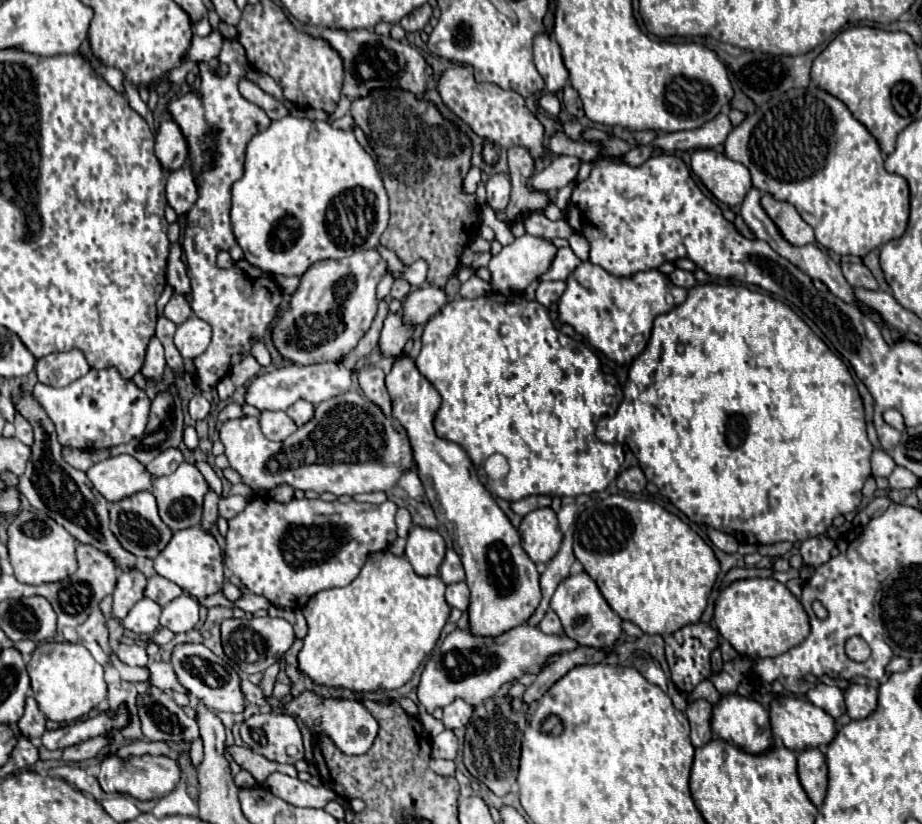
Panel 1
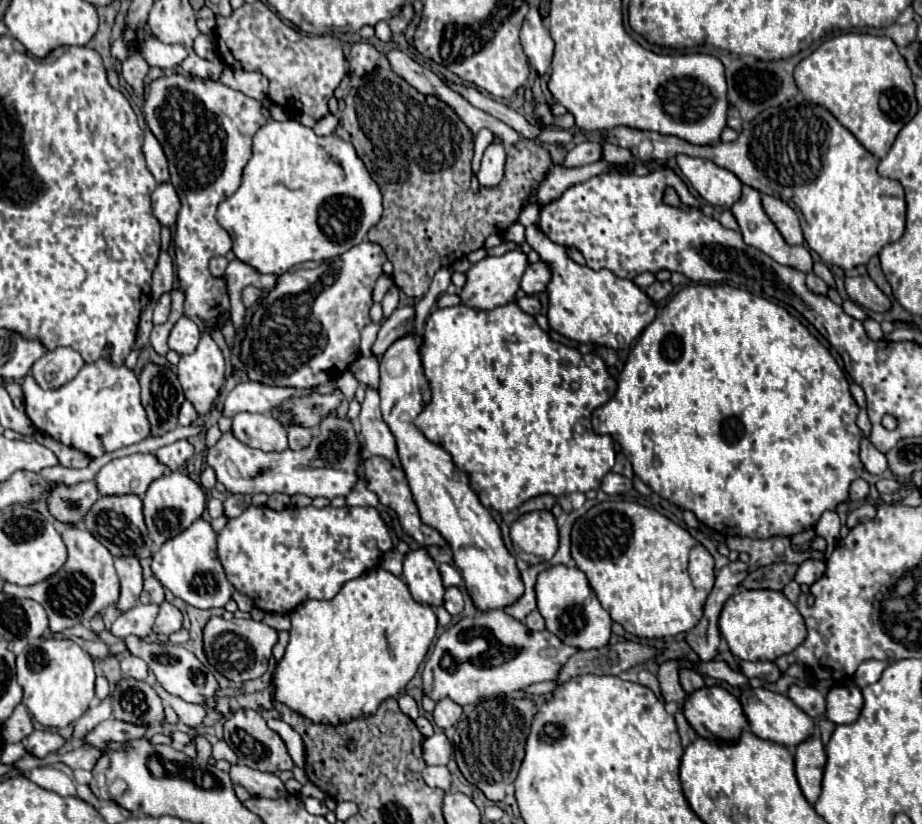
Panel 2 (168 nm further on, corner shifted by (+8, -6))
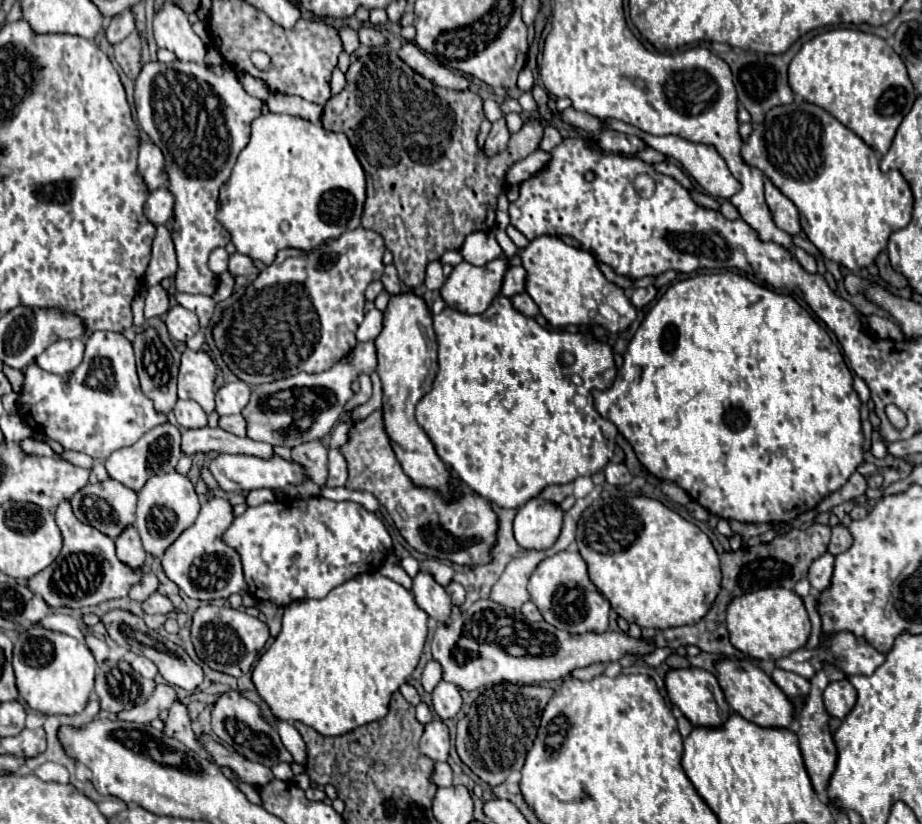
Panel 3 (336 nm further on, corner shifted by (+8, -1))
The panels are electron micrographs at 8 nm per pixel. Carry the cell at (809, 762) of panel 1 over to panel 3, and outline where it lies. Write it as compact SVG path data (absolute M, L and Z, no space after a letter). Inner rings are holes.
M825 665L822 670L816 673L816 677L810 679L810 695L808 695L808 701L806 701L806 707L800 711L798 715L798 723L800 723L800 729L798 729L798 739L800 739L800 749L802 749L802 757L804 757L804 765L806 765L806 771L812 779L812 785L818 793L818 797L822 801L828 799L828 783L830 783L830 777L836 769L836 759L838 759L838 751L836 751L836 745L834 745L834 739L832 739L832 733L828 729L828 721L830 721L830 715L826 713L824 709L824 703L822 703L822 691L826 689L826 685L833 681L841 681L845 679L845 673L836 666Z

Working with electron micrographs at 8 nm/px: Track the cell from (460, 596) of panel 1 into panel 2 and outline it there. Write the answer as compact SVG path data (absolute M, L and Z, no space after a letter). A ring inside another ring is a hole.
M446 588L444 592L444 608L456 616L462 612L462 606L464 606L464 598L462 598L462 592L458 588Z

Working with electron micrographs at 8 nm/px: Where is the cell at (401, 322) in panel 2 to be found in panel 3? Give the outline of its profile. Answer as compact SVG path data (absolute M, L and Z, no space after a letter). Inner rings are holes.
M368 341L358 343L354 347L354 355L348 363L336 363L324 373L316 375L298 373L266 385L254 385L250 403L242 411L242 417L246 417L248 423L246 437L270 443L272 447L276 445L294 447L306 441L322 439L338 423L346 401L354 395L352 383L358 379L358 375L360 373L370 375L374 371L376 371L376 347L374 341Z

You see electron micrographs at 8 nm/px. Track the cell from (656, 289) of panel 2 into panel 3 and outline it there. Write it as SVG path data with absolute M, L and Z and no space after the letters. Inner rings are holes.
M650 285L650 287L646 287L646 289L634 289L630 301L632 301L632 305L634 305L636 309L642 309L642 307L646 307L648 303L652 303L654 297L656 297L656 287Z

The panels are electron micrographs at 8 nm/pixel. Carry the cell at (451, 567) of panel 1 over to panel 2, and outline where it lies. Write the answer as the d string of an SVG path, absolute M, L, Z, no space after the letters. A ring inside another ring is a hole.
M440 564L440 574L442 574L442 582L446 588L462 584L462 576L458 574L458 570L452 564Z

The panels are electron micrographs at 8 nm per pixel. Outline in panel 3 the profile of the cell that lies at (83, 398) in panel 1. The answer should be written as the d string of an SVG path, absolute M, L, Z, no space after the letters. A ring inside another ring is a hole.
M94 331L86 339L82 363L70 375L48 373L36 363L30 363L24 375L20 415L30 429L62 443L64 449L86 453L96 461L106 461L110 453L136 443L146 431L168 421L142 393L132 343L124 333Z

